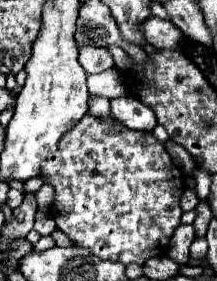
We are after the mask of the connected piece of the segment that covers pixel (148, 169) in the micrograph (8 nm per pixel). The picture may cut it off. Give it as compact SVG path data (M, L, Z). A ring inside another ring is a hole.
M86 114L62 140L50 160L42 160L40 178L54 186L56 196L50 206L58 230L62 230L74 246L90 248L94 256L122 264L144 264L148 258L168 254L168 244L174 230L180 226L180 196L184 192L184 174L174 166L164 144L152 132L130 130L114 118L96 118Z

